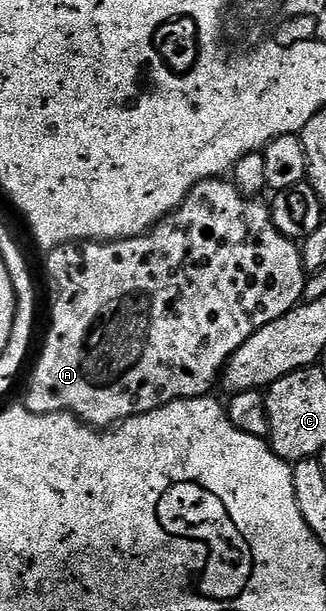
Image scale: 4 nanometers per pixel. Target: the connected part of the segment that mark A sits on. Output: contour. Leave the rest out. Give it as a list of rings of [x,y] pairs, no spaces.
[[[227,177],[207,178],[188,193],[177,210],[167,214],[147,234],[139,234],[136,238],[118,238],[115,242],[69,244],[47,251],[48,274],[56,285],[56,299],[52,302],[52,327],[48,330],[48,339],[32,370],[32,383],[28,386],[26,399],[28,410],[35,414],[73,414],[93,428],[111,428],[136,414],[154,412],[166,404],[177,402],[179,398],[205,397],[215,382],[217,385],[225,364],[232,359],[234,352],[238,352],[238,348],[242,348],[242,344],[246,344],[254,332],[301,305],[304,298],[306,271],[300,259],[300,246],[274,228],[269,203],[260,201],[243,194]]]

